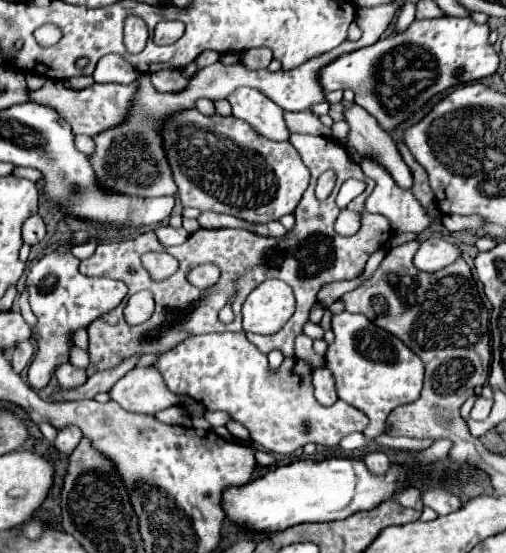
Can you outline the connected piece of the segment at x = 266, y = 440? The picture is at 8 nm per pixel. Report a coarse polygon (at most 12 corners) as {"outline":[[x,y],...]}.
{"outline":[[243,331],[191,335],[153,367],[169,391],[293,453],[363,431],[321,407],[309,361],[271,369]]}

